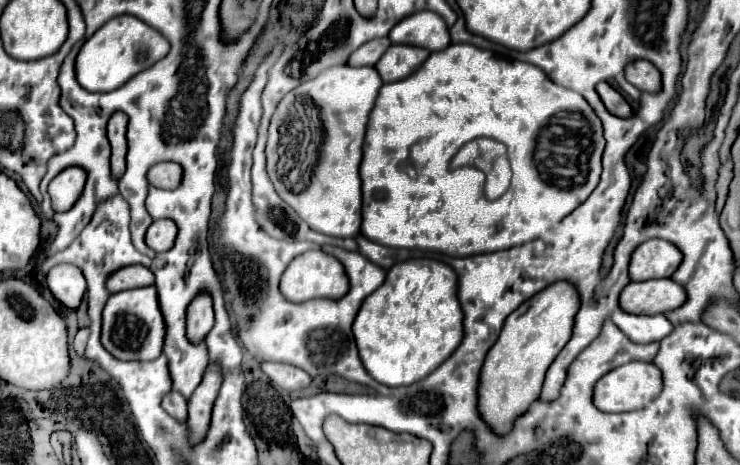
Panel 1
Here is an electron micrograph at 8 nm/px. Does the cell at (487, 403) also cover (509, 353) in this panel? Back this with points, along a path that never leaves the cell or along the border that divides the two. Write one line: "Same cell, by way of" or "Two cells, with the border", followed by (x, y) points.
Same cell, by way of (496, 378)

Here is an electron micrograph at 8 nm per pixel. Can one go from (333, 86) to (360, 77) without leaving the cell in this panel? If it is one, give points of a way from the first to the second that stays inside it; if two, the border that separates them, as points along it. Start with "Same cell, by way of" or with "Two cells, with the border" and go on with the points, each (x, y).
Same cell, by way of (347, 84)

